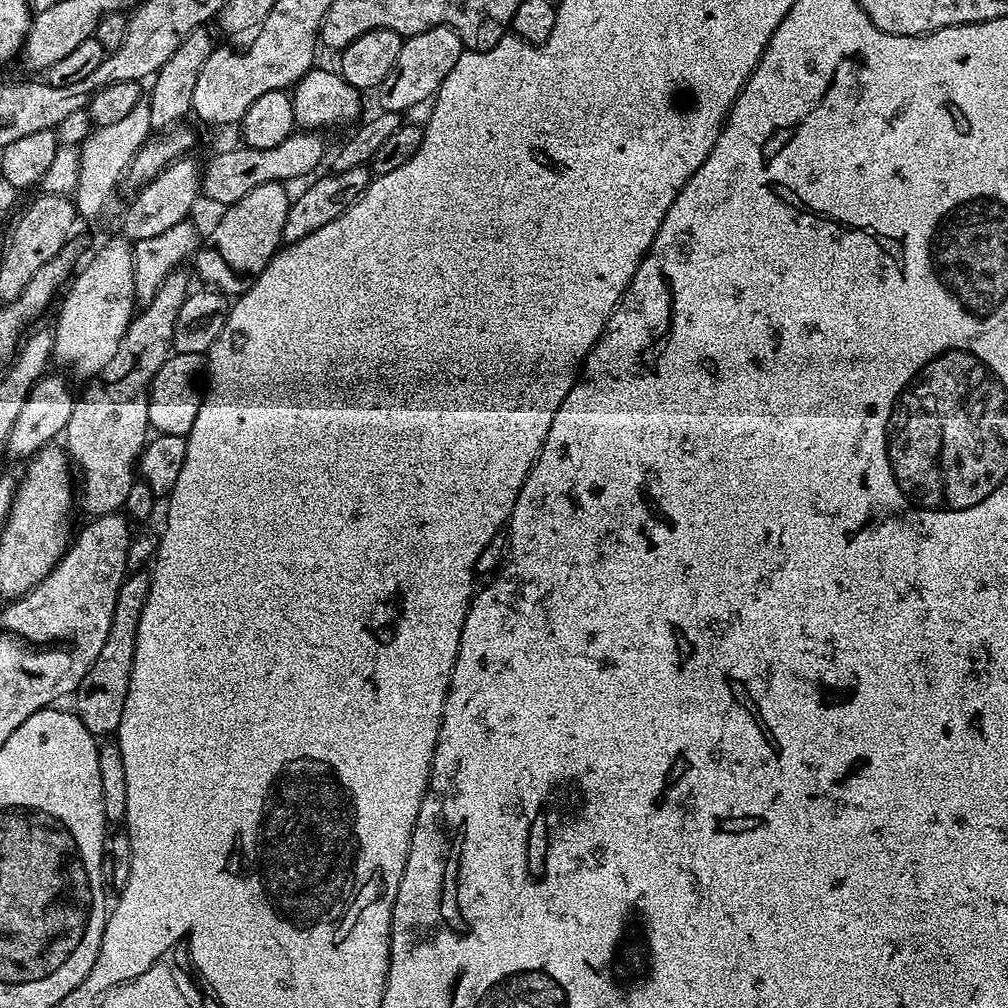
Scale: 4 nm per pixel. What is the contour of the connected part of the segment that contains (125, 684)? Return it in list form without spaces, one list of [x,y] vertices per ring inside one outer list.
[[[136,570],[125,579],[118,590],[118,602],[114,602],[114,618],[110,622],[110,634],[106,634],[106,642],[86,678],[74,693],[74,711],[76,716],[97,738],[111,737],[120,729],[122,710],[126,706],[126,690],[130,690],[130,670],[134,666],[134,646],[138,634],[138,618],[142,618],[142,606],[146,606],[146,598],[152,585],[151,575],[144,570]]]

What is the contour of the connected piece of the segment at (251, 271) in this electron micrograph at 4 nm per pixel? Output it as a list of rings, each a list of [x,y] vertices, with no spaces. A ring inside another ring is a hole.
[[[266,182],[262,186],[254,186],[250,194],[238,198],[238,202],[227,205],[222,214],[222,222],[218,222],[214,234],[203,237],[198,251],[195,253],[196,272],[204,279],[205,285],[211,286],[217,292],[223,292],[229,298],[239,297],[241,292],[247,292],[257,276],[263,276],[270,267],[274,257],[281,251],[286,226],[286,214],[290,203],[290,192],[283,183]]]

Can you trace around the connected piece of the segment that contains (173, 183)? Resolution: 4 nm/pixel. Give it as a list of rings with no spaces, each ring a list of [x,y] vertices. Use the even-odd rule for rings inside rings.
[[[181,158],[162,170],[162,174],[158,174],[149,184],[143,185],[124,212],[125,238],[129,242],[154,238],[155,235],[170,230],[175,224],[187,221],[194,202],[202,195],[201,175],[199,163],[196,165],[192,158]]]

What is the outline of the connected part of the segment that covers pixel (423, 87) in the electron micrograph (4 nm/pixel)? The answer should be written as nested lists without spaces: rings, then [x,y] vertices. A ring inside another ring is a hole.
[[[445,24],[434,26],[430,30],[422,30],[422,34],[414,34],[405,39],[402,50],[398,50],[398,62],[394,62],[394,70],[386,74],[386,78],[375,89],[374,96],[380,99],[379,107],[386,112],[407,113],[407,108],[416,108],[420,103],[431,101],[436,91],[442,86],[446,74],[454,70],[454,62],[466,51],[453,28]]]

